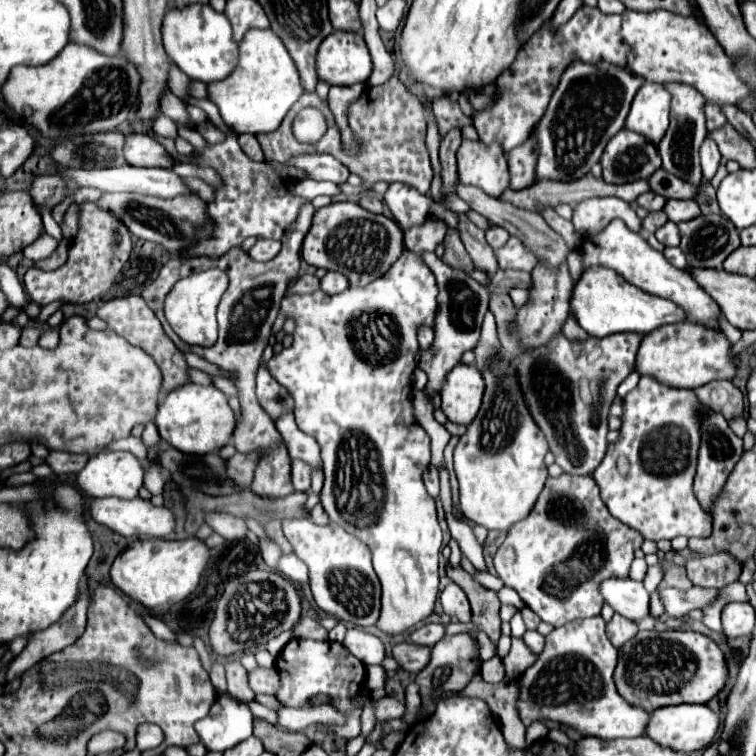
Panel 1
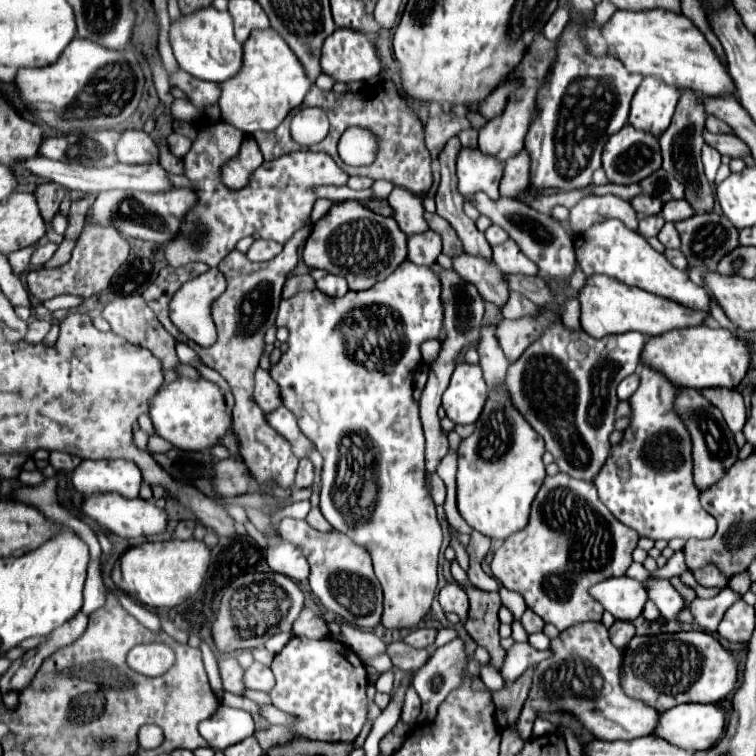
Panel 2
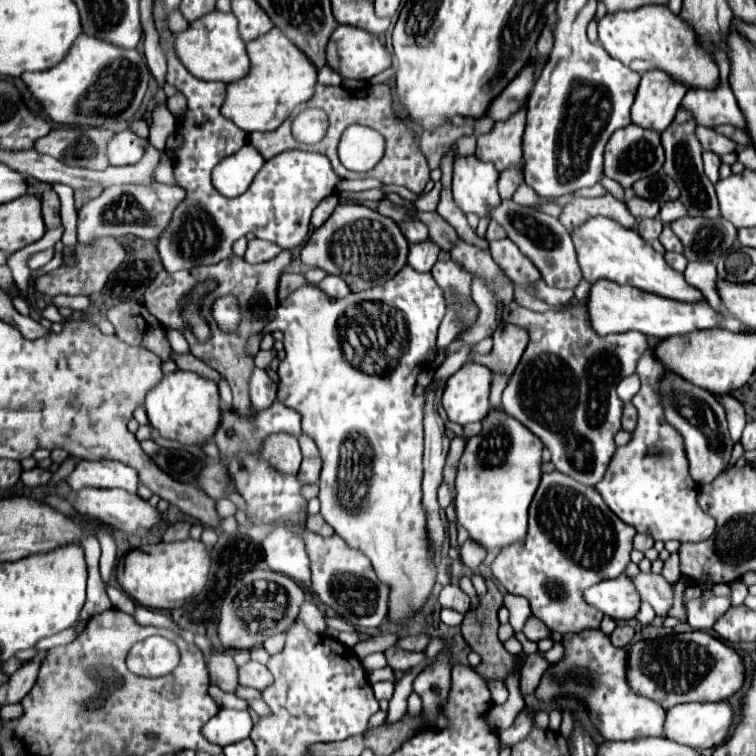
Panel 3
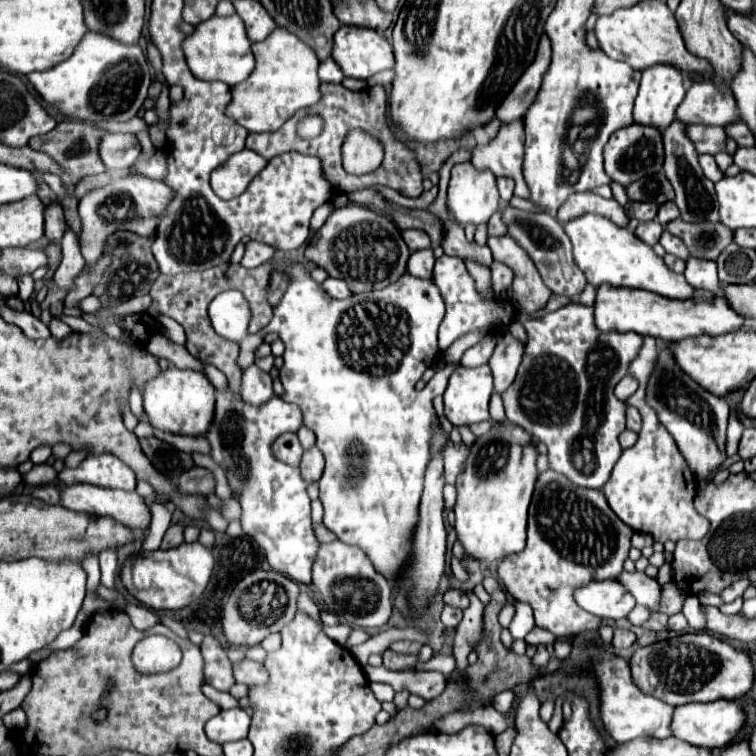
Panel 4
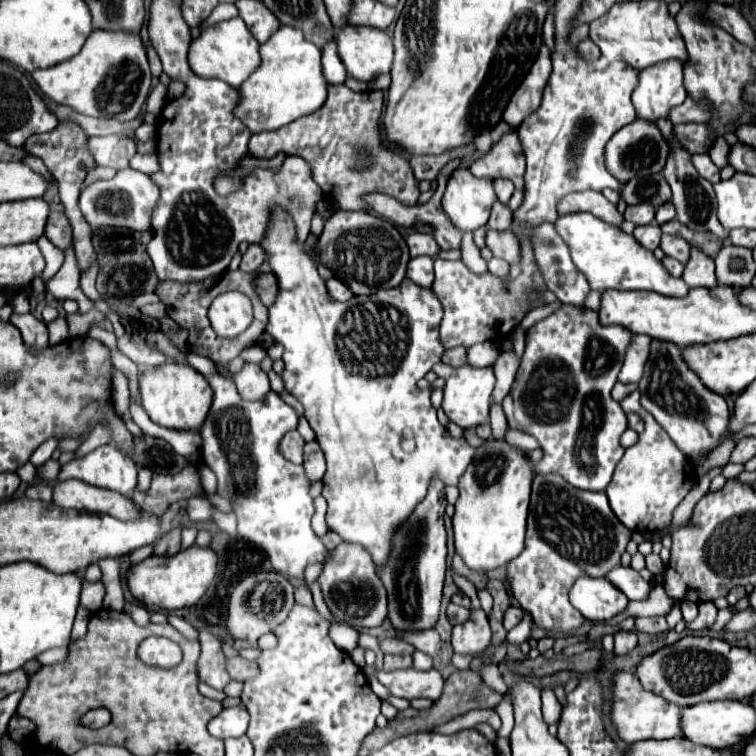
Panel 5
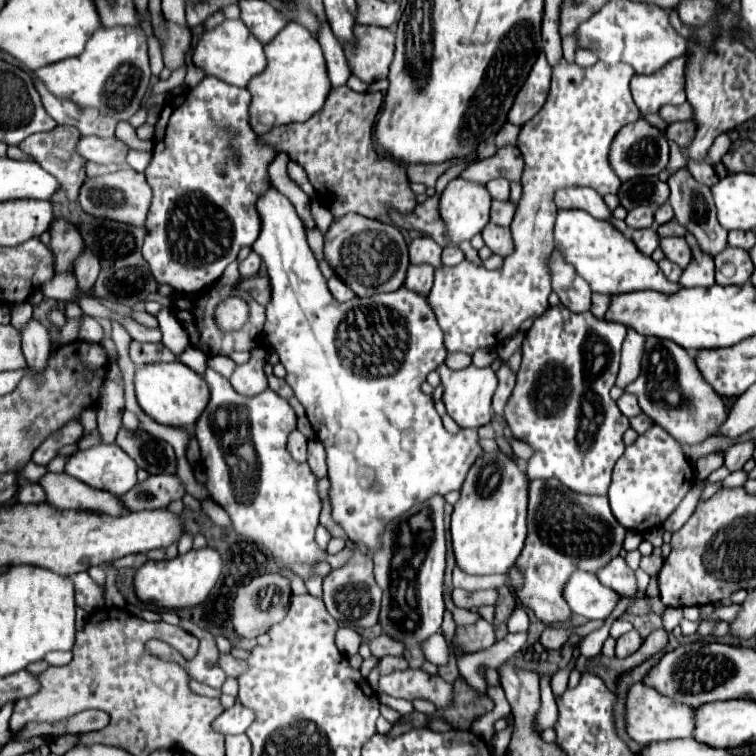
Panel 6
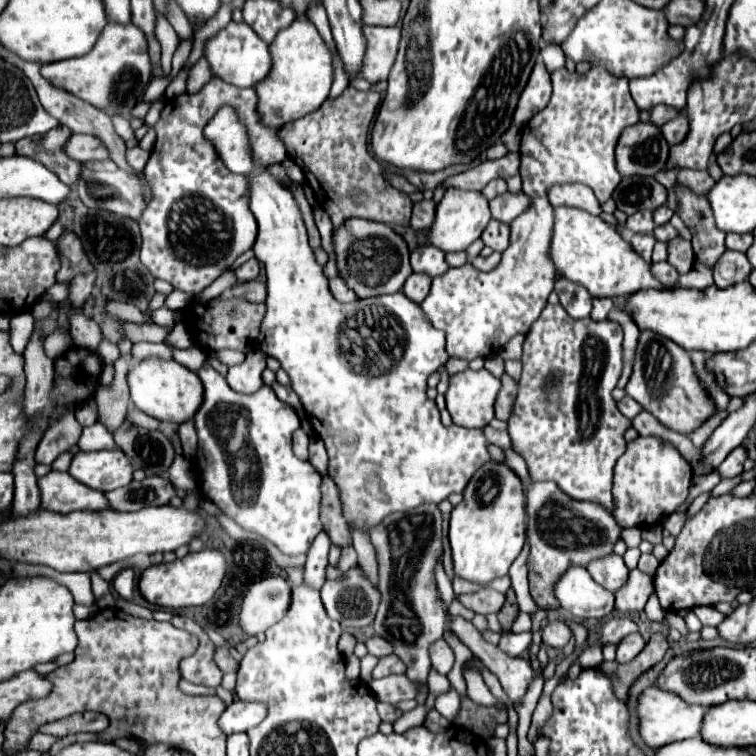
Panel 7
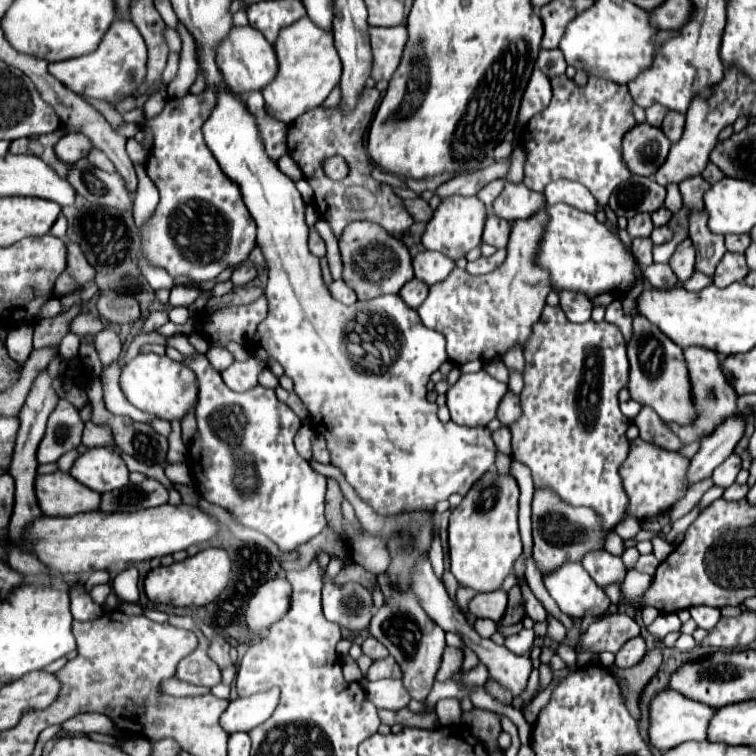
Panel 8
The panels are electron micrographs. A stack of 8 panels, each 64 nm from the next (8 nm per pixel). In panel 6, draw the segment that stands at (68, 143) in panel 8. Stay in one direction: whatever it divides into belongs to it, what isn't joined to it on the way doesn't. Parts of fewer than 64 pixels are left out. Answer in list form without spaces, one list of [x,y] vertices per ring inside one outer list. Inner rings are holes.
[[[80,136],[78,144],[76,144],[76,152],[90,160],[90,162],[98,162],[98,164],[124,164],[128,146],[122,144],[116,138],[100,138],[100,136]]]

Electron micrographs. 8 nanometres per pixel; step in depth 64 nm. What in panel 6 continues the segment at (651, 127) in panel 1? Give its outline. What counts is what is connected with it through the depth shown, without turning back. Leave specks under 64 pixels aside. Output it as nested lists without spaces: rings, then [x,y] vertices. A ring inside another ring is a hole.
[[[688,54],[668,62],[662,70],[650,76],[634,76],[630,82],[632,98],[644,114],[656,114],[664,104],[684,104],[684,80],[686,80]]]

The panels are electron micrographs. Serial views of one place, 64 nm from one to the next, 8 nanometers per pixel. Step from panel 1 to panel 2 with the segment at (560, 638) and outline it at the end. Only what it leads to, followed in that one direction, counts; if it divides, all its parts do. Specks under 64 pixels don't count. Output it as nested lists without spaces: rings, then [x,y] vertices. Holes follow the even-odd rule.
[[[584,622],[568,628],[552,640],[550,648],[554,650],[554,656],[538,664],[530,696],[524,702],[518,718],[518,732],[522,736],[532,736],[536,712],[550,710],[568,710],[576,714],[578,720],[600,740],[634,740],[654,734],[660,712],[624,694],[624,688],[620,686],[622,652],[610,642],[608,630],[602,626],[602,622]],[[598,712],[606,722],[598,722]]]

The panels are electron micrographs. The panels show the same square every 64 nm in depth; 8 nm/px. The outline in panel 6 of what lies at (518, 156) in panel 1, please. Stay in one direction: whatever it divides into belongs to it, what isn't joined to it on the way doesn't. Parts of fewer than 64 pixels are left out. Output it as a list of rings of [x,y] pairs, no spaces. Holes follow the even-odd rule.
[[[496,178],[496,180],[492,180],[492,182],[486,184],[486,190],[490,192],[492,198],[506,200],[508,194],[510,194],[510,182],[506,178]]]

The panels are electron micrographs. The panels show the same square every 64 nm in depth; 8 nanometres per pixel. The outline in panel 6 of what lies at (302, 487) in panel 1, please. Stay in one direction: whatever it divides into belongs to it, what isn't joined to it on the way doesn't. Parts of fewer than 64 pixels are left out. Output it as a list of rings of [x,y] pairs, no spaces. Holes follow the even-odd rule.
[[[318,438],[308,440],[308,464],[316,478],[326,476],[326,450]]]

